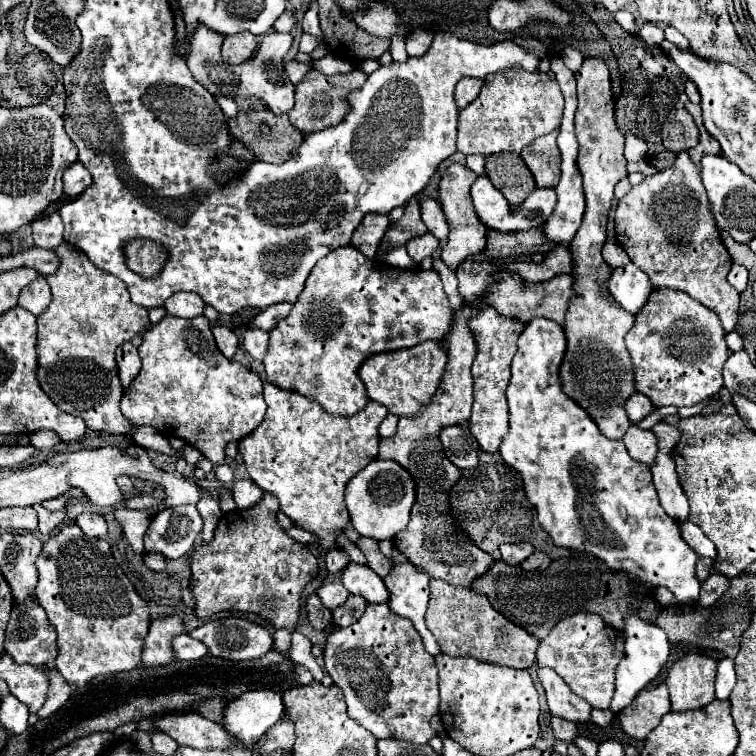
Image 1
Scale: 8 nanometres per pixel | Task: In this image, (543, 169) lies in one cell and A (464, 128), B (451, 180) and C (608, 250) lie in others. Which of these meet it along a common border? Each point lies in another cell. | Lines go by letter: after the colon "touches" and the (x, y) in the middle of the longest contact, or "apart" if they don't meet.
A: touches (536, 138)
B: apart
C: apart

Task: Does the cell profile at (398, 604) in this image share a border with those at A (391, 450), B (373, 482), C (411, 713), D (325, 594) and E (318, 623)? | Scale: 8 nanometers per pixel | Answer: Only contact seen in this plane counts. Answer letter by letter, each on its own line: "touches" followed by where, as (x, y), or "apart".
A: touches (411, 559)
B: touches (385, 539)
C: touches (413, 626)
D: apart
E: apart

